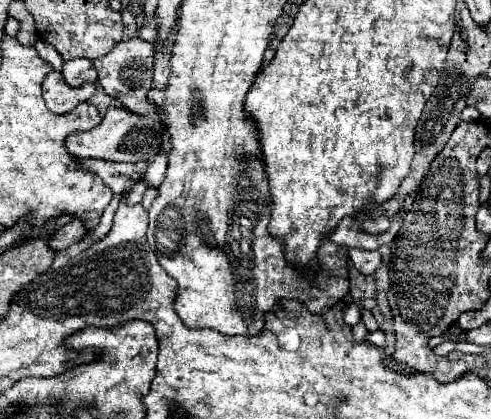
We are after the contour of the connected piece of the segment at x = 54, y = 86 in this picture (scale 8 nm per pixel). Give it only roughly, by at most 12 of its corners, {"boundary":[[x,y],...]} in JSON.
{"boundary":[[61,71],[43,81],[43,99],[53,113],[69,113],[95,92],[73,88]]}

